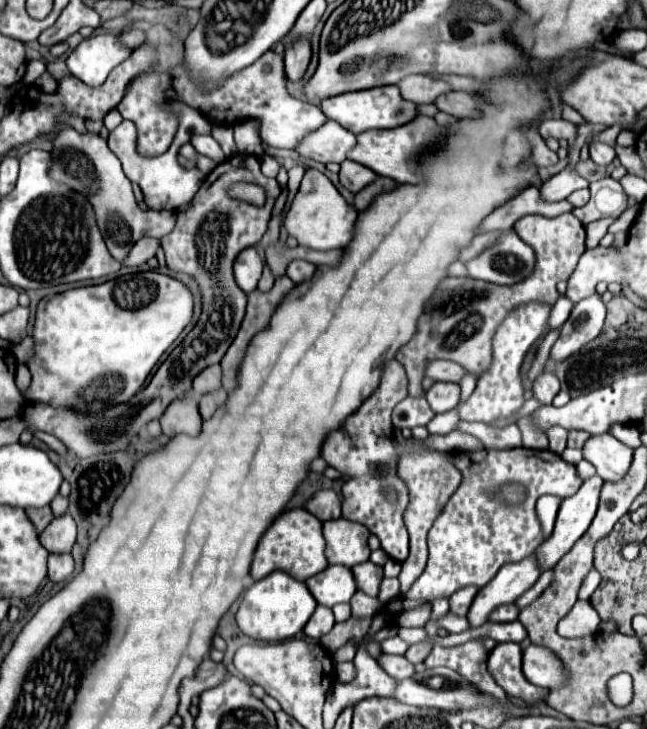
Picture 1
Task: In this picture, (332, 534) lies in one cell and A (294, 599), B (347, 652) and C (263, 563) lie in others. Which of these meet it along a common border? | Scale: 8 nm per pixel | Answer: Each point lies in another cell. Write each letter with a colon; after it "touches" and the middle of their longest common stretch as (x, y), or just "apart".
A: apart
B: apart
C: touches (325, 544)

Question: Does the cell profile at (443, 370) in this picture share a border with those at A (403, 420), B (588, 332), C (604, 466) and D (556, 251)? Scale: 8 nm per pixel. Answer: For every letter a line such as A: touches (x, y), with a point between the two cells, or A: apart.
A: apart
B: apart
C: apart
D: touches (443, 359)

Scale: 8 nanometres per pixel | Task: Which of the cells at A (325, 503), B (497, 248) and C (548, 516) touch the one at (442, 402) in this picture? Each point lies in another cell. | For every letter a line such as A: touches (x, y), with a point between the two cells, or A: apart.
A: apart
B: apart
C: apart

